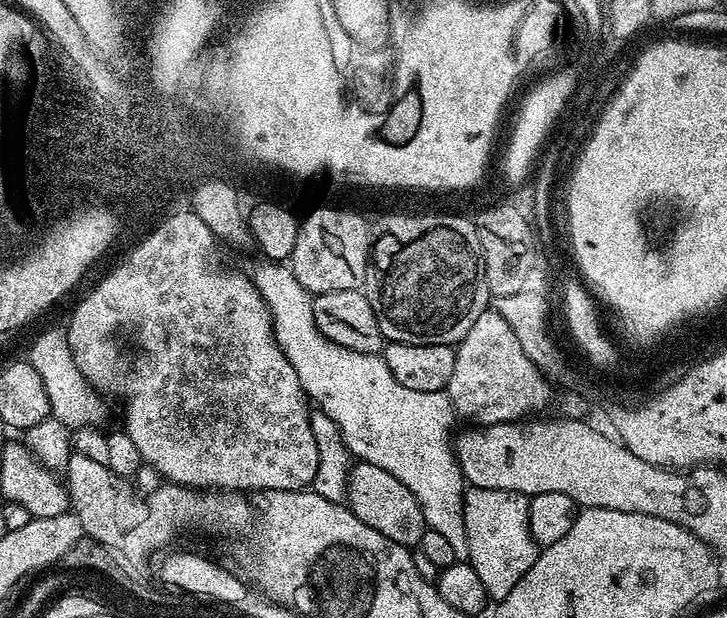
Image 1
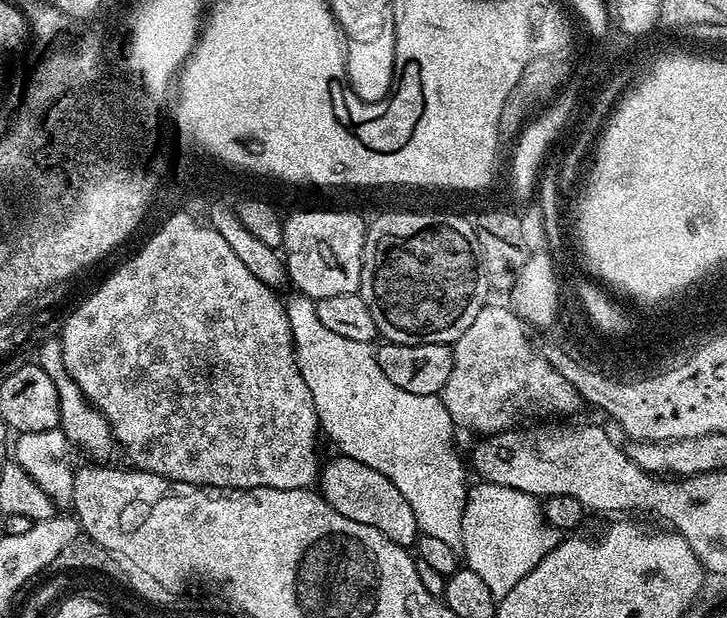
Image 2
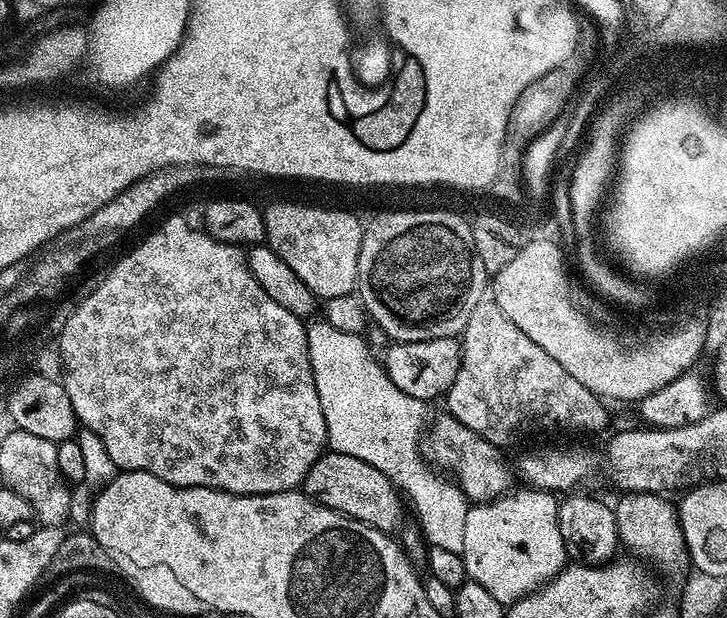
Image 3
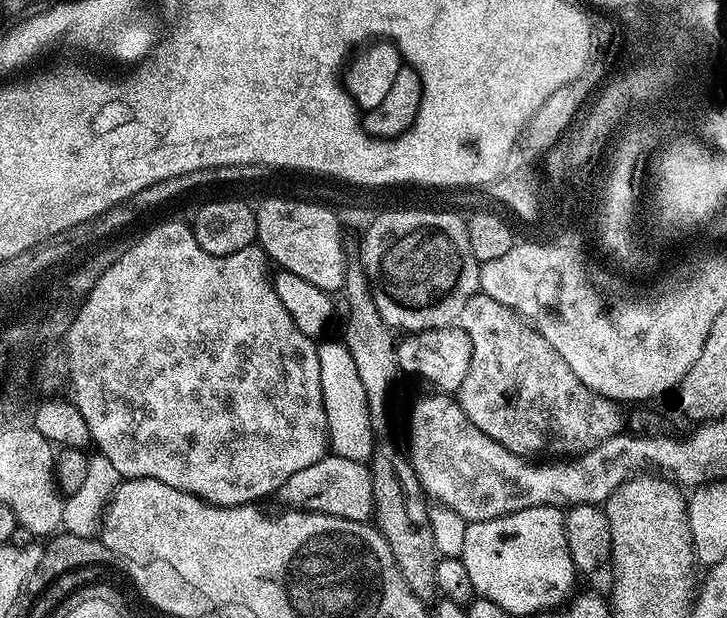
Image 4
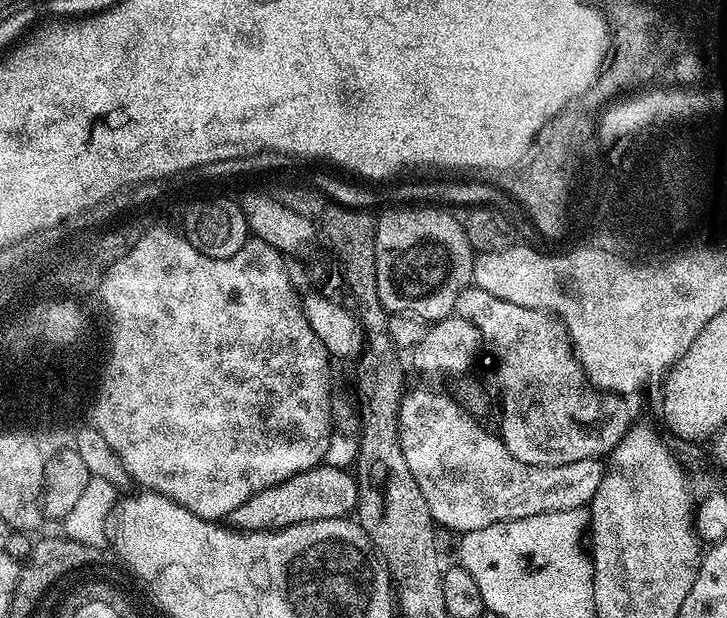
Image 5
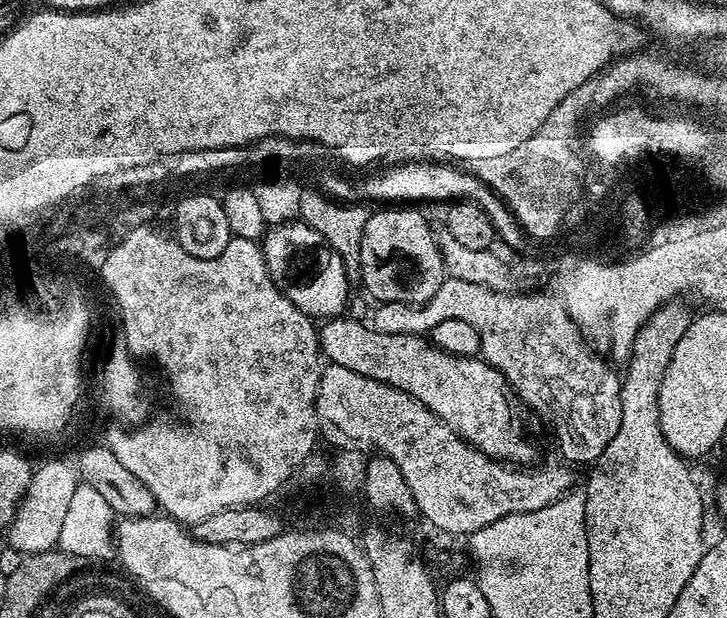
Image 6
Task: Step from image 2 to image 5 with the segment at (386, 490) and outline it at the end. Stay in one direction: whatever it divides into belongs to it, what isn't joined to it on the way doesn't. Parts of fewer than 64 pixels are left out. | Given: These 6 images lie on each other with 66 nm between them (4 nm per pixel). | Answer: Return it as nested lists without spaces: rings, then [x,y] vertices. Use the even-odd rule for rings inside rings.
[[[323,462],[316,467],[294,474],[286,478],[278,486],[270,486],[242,502],[242,506],[234,506],[232,513],[226,517],[227,523],[237,530],[249,532],[273,532],[286,526],[294,526],[302,522],[314,522],[326,518],[338,518],[339,520],[351,517],[360,503],[360,487],[356,484],[356,477],[348,468],[335,468]]]

